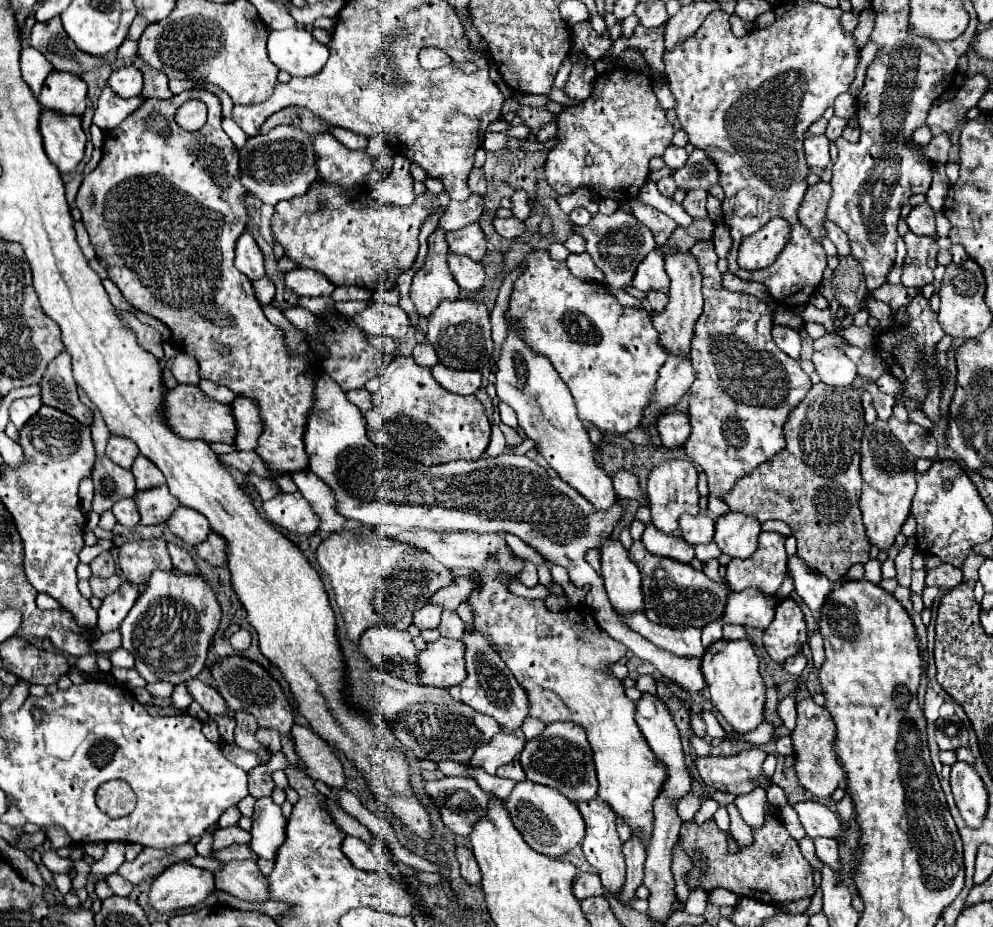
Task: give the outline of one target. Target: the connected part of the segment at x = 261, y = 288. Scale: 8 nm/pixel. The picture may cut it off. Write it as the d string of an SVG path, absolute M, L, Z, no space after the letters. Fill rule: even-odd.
M268 277L256 279L254 281L254 291L256 291L256 297L258 297L260 303L272 303L272 299L274 299L274 283Z

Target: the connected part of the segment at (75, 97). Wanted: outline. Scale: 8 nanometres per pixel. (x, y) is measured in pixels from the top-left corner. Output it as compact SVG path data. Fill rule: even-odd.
M52 71L38 95L42 109L52 109L66 115L82 115L86 109L86 83L70 73Z

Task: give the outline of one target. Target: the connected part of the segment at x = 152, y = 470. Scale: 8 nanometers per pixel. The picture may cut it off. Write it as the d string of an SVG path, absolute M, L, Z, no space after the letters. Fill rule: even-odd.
M142 453L134 459L132 473L134 473L134 477L136 477L136 489L138 489L138 491L150 489L150 487L158 487L158 485L164 483L162 471L160 471L150 459L146 459Z

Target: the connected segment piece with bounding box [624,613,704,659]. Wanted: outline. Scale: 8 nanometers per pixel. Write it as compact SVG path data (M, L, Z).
M642 613L630 617L630 621L624 621L630 629L652 641L656 647L670 651L678 657L696 657L700 659L704 655L704 647L700 643L700 629L672 629L664 625L656 625L648 621Z

